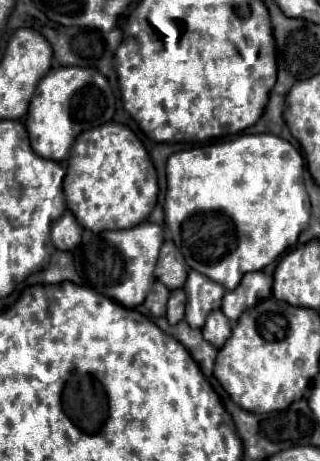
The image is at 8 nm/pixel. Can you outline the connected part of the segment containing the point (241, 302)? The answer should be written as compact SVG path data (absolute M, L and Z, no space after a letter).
M263 271L245 274L235 290L225 292L221 310L235 324L245 308L251 308L260 300L265 300L272 295L272 284L272 277Z

